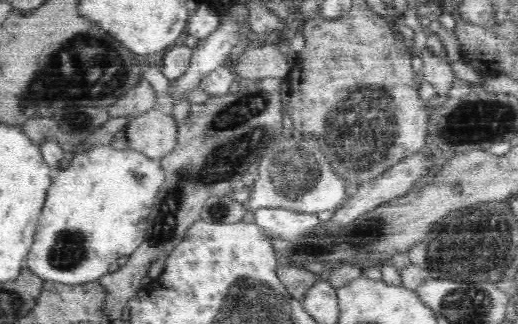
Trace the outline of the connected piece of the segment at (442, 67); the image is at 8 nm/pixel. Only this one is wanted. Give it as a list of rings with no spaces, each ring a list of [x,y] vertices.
[[[427,46],[421,50],[420,57],[423,66],[423,77],[430,85],[434,86],[438,97],[447,98],[447,93],[452,87],[454,72],[451,62],[432,53]]]

